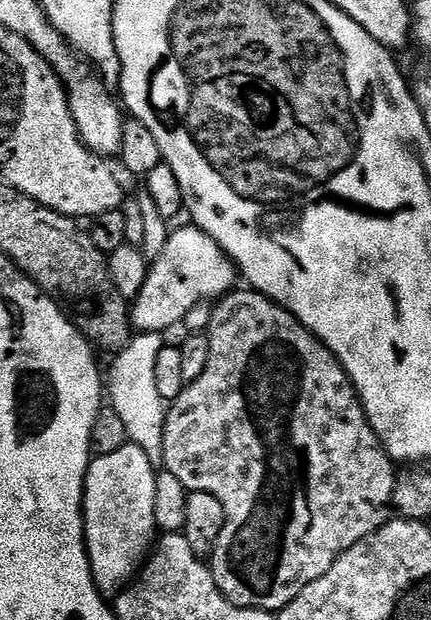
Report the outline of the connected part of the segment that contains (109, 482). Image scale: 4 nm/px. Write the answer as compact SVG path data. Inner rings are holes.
M127 445L109 452L109 456L98 456L87 470L87 483L83 489L83 528L87 536L87 555L91 561L93 580L99 593L114 600L135 581L142 571L156 541L155 524L155 480L157 467L141 448Z

